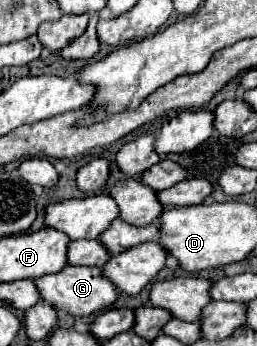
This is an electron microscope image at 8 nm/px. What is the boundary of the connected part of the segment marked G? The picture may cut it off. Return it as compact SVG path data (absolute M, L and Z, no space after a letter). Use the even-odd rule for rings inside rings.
M66 266L62 272L42 276L34 282L46 302L58 310L68 310L72 316L90 316L102 312L120 298L120 290L102 274L102 268L96 266Z

